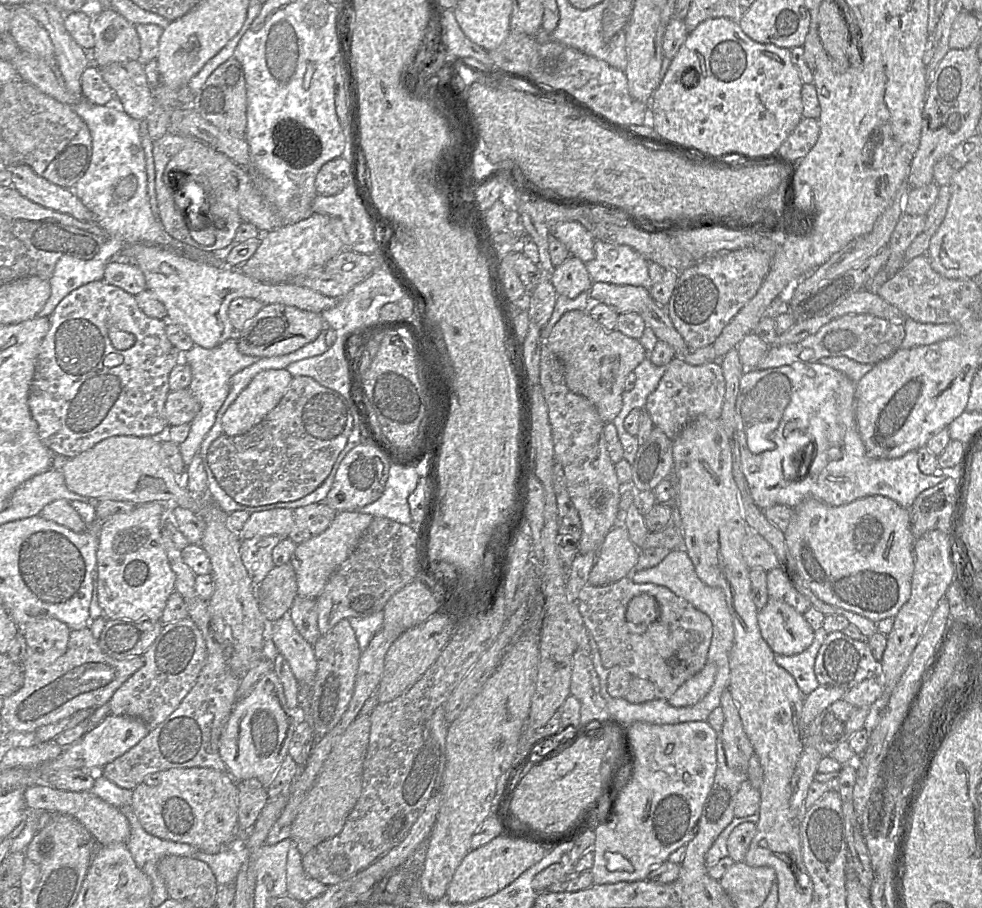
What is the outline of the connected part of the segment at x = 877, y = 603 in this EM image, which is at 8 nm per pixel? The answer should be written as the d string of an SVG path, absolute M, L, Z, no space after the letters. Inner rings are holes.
M873 495L849 504L830 506L807 498L794 508L794 515L784 532L787 549L803 579L803 585L823 602L859 614L874 623L895 617L911 594L914 572L914 543L910 509L894 500Z

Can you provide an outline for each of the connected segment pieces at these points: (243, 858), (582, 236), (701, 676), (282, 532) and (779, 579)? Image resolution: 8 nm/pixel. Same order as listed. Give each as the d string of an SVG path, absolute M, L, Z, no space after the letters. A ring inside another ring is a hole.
M232 844L216 854L196 851L192 858L205 862L215 876L218 886L232 884L237 874L249 861L250 850L245 844Z
M579 222L559 223L551 228L551 234L565 245L570 255L579 258L583 263L587 263L595 257L595 239Z
M707 662L703 669L684 682L667 700L673 707L689 707L698 703L711 689L717 667Z
M278 508L250 514L239 531L241 540L254 536L288 537L294 526L294 509Z
M780 567L767 572L767 590L769 598L785 602L801 614L812 606L810 601L795 589Z

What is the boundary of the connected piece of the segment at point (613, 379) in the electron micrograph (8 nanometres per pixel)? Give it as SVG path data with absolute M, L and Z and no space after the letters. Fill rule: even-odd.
M572 310L555 324L545 343L562 362L568 388L587 398L604 423L613 423L623 405L624 383L628 374L649 355L639 340L618 330L604 329L588 312Z

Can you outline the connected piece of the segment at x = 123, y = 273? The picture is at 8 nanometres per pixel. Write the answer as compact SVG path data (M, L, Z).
M109 262L105 267L104 280L134 296L147 289L143 272L132 262Z

